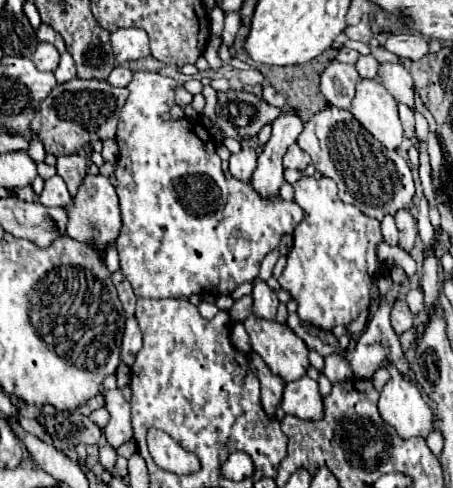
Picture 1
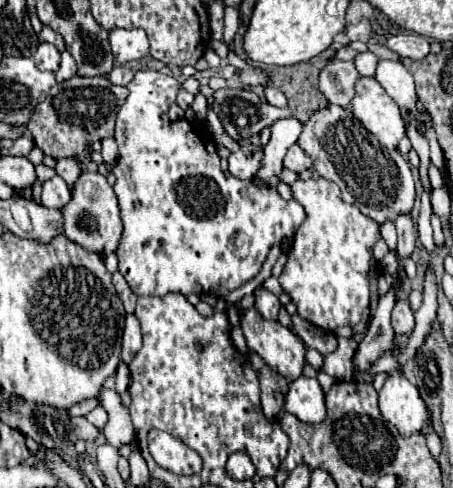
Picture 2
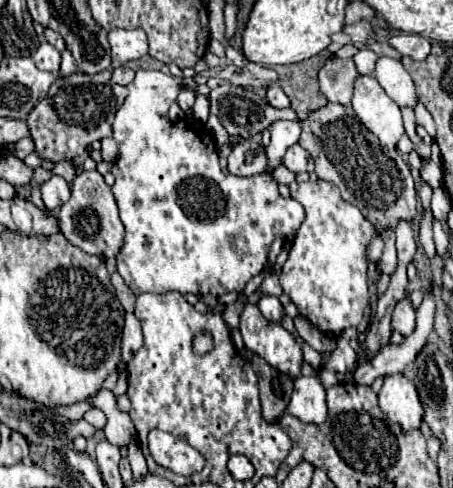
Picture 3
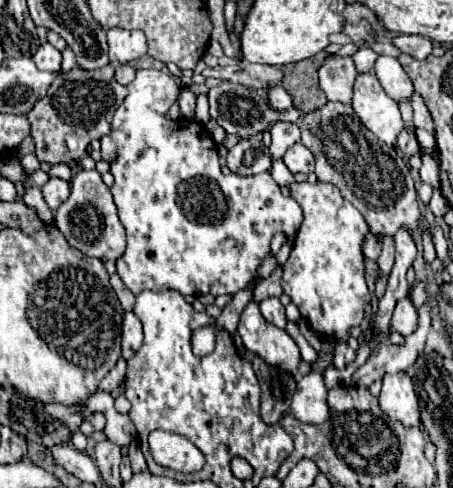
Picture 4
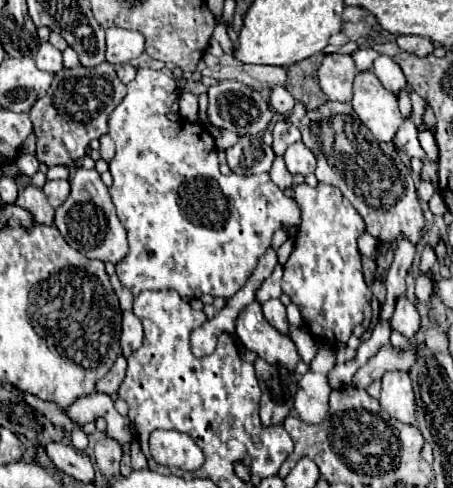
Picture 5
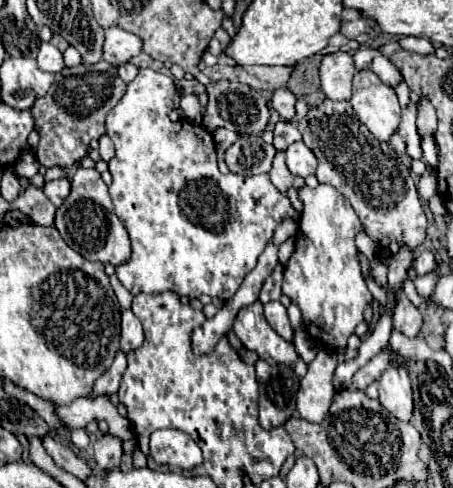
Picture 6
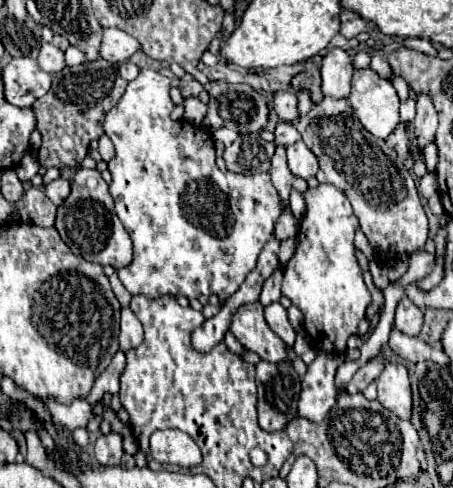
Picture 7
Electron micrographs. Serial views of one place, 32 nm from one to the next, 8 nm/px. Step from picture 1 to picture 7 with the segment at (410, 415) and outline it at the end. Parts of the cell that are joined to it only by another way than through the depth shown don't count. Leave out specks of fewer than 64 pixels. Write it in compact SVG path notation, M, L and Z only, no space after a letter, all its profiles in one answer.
M386 364L378 382L378 402L400 416L402 420L410 420L412 414L412 394L410 394L410 378L404 364Z

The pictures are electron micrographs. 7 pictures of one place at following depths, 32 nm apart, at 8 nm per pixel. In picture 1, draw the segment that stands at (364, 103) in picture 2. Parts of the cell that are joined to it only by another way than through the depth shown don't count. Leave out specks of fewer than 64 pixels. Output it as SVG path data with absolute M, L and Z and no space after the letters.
M360 80L350 108L352 116L388 150L402 144L402 124L394 96L374 80Z

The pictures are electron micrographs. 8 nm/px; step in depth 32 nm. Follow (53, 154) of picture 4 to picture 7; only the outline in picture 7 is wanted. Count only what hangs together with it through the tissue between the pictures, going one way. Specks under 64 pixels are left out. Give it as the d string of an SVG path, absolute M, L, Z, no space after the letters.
M106 60L84 62L80 66L64 68L54 74L52 88L46 96L34 102L32 110L36 116L36 128L42 134L42 144L38 150L38 162L44 168L70 168L76 170L88 154L90 142L104 134L102 122L106 112L118 104L126 90L126 80L120 78L118 66L108 64Z

